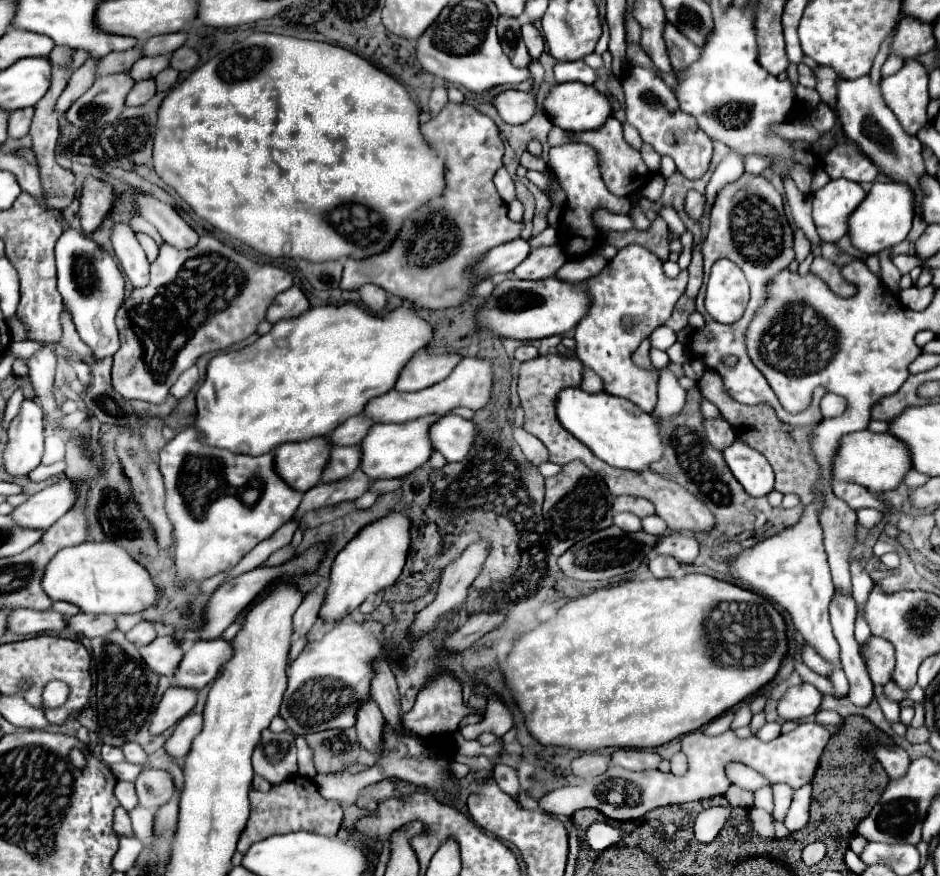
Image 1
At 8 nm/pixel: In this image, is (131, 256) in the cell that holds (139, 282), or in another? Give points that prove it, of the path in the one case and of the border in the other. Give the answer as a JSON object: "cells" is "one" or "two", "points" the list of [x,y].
{"cells":"one","points":[[139,271]]}

